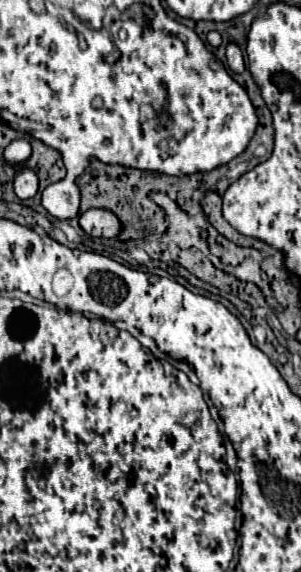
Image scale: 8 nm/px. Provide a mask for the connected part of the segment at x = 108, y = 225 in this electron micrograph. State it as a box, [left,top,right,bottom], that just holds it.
[79,209,121,237]

